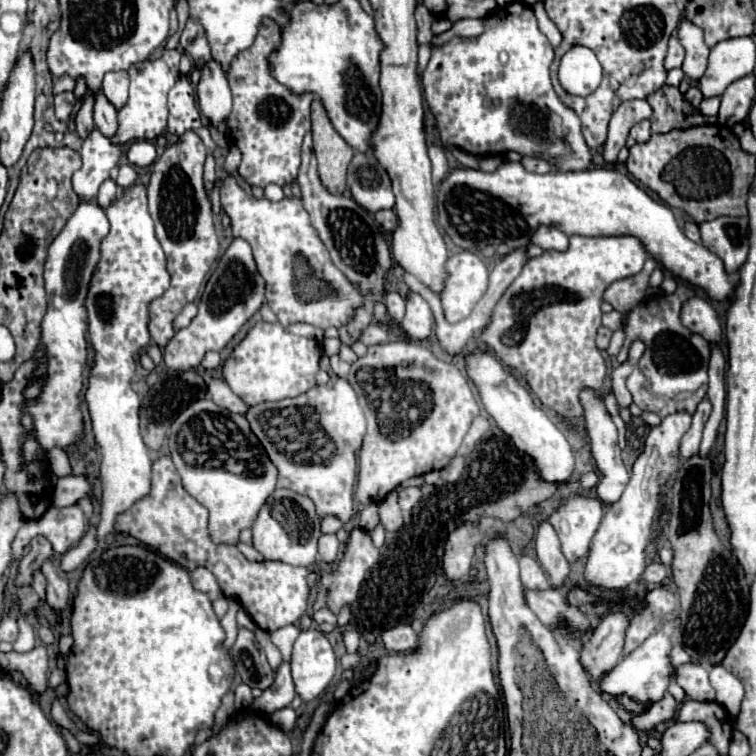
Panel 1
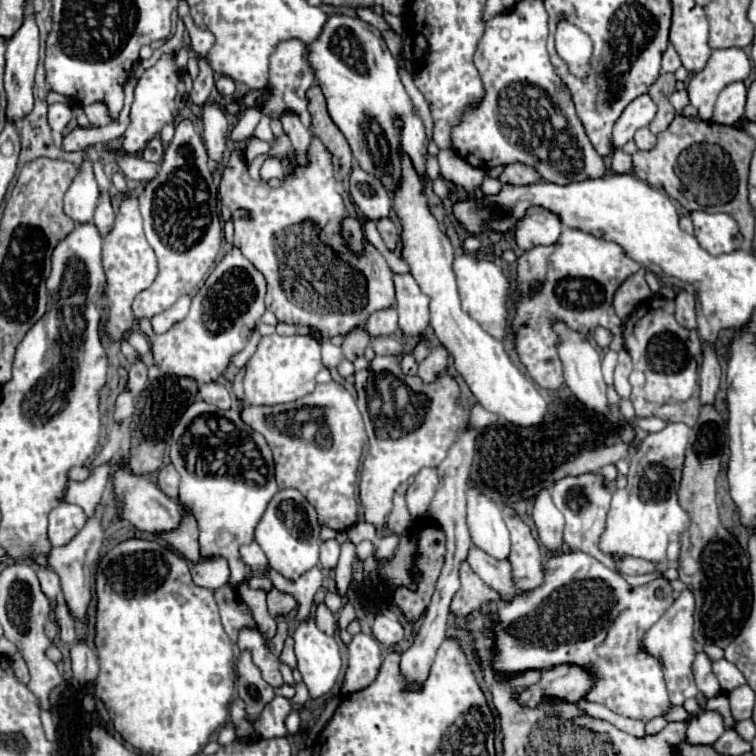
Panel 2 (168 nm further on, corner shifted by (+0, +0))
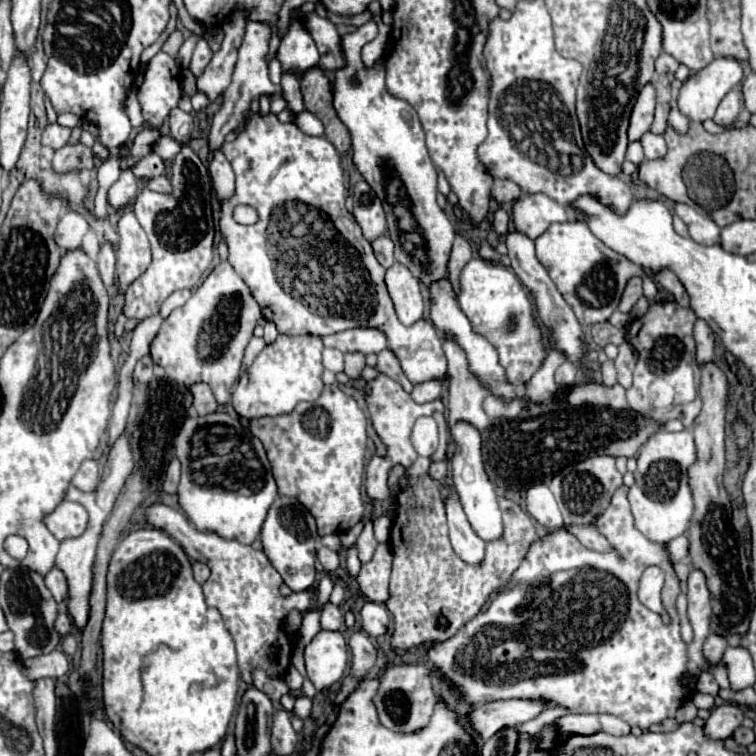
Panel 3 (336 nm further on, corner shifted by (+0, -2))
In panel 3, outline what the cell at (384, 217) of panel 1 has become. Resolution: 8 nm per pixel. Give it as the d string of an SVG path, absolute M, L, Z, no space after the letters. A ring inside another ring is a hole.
M381 235L373 241L373 249L375 249L375 257L379 259L379 263L383 267L391 267L395 263L395 257L393 257L393 241L387 237L387 235Z

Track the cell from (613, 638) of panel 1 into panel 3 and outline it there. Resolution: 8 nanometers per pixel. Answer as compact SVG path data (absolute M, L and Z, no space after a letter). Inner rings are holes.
M507 699L477 707L471 713L471 727L487 741L505 727L517 727L541 715L549 703L545 699Z

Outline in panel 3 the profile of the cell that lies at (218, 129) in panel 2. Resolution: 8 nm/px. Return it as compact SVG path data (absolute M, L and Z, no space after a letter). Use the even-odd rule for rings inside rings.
M213 149L211 155L213 155L213 159L209 163L209 175L213 179L213 187L219 195L219 199L227 199L227 197L231 197L231 193L235 189L233 169L221 149Z

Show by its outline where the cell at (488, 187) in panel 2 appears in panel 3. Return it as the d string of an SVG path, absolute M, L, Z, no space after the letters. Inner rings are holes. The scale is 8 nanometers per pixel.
M545 193L523 195L513 203L513 225L529 239L537 239L549 229L549 225L565 221L567 209Z

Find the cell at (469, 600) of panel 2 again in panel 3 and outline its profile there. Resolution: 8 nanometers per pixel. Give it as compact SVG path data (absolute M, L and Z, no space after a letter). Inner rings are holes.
M419 457L411 469L407 469L407 481L403 483L401 493L397 493L397 511L391 527L391 549L393 549L393 573L391 573L391 585L389 585L389 599L387 609L395 617L395 633L391 637L391 645L397 649L411 649L421 643L433 643L433 641L447 641L453 637L469 619L473 619L487 603L487 599L503 589L521 561L525 559L529 547L537 541L537 533L533 527L533 519L513 501L499 499L499 507L503 511L503 523L505 533L499 541L487 543L487 557L481 567L473 567L463 563L449 541L449 529L445 525L445 505L439 497L439 483L431 481L427 477L427 465L431 461L427 457Z

